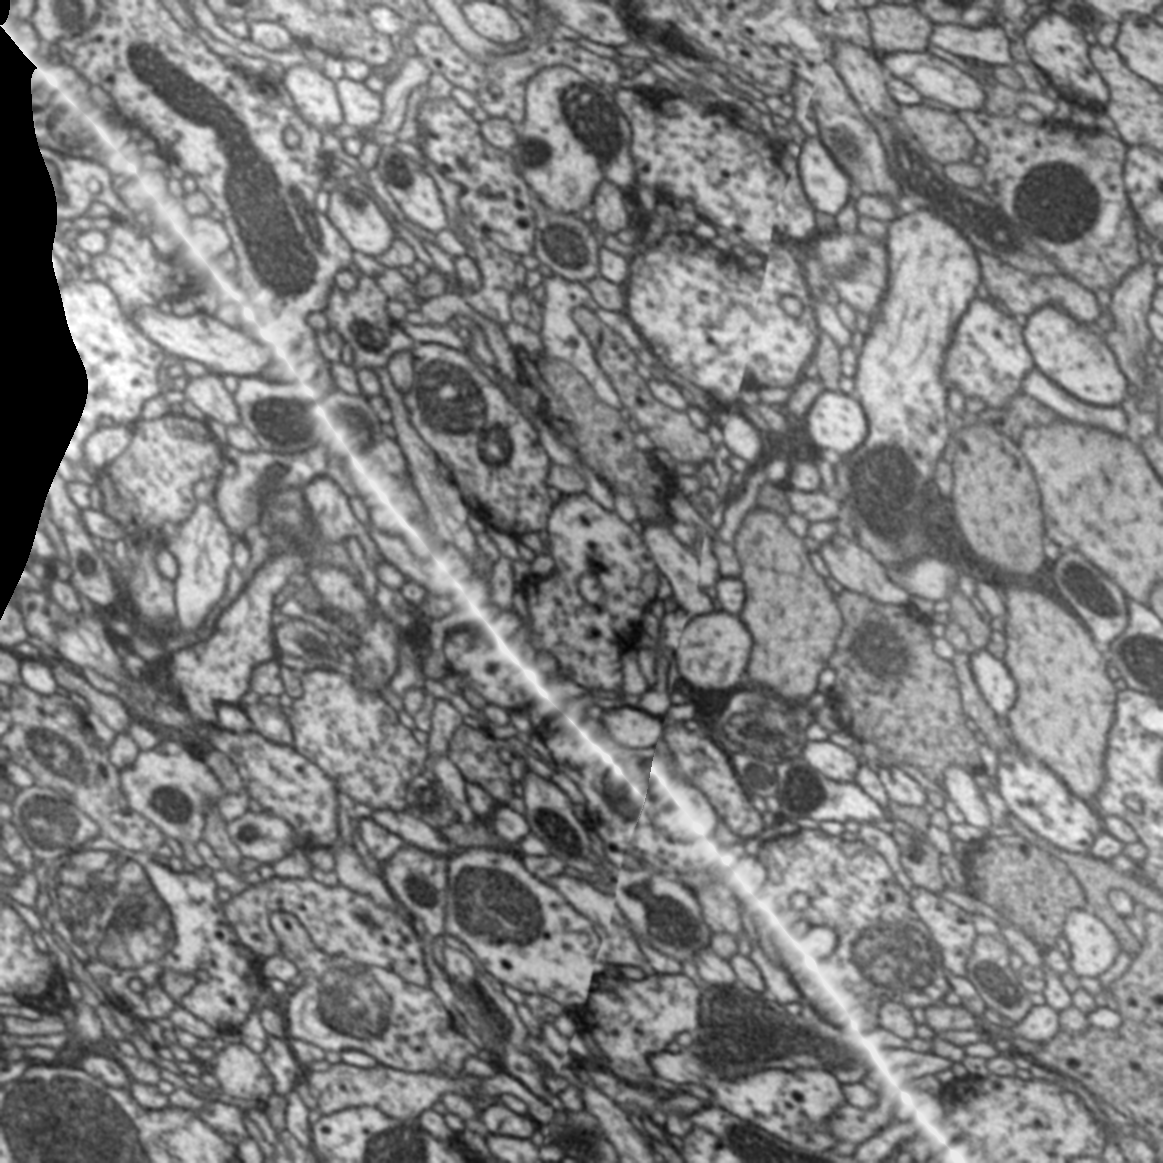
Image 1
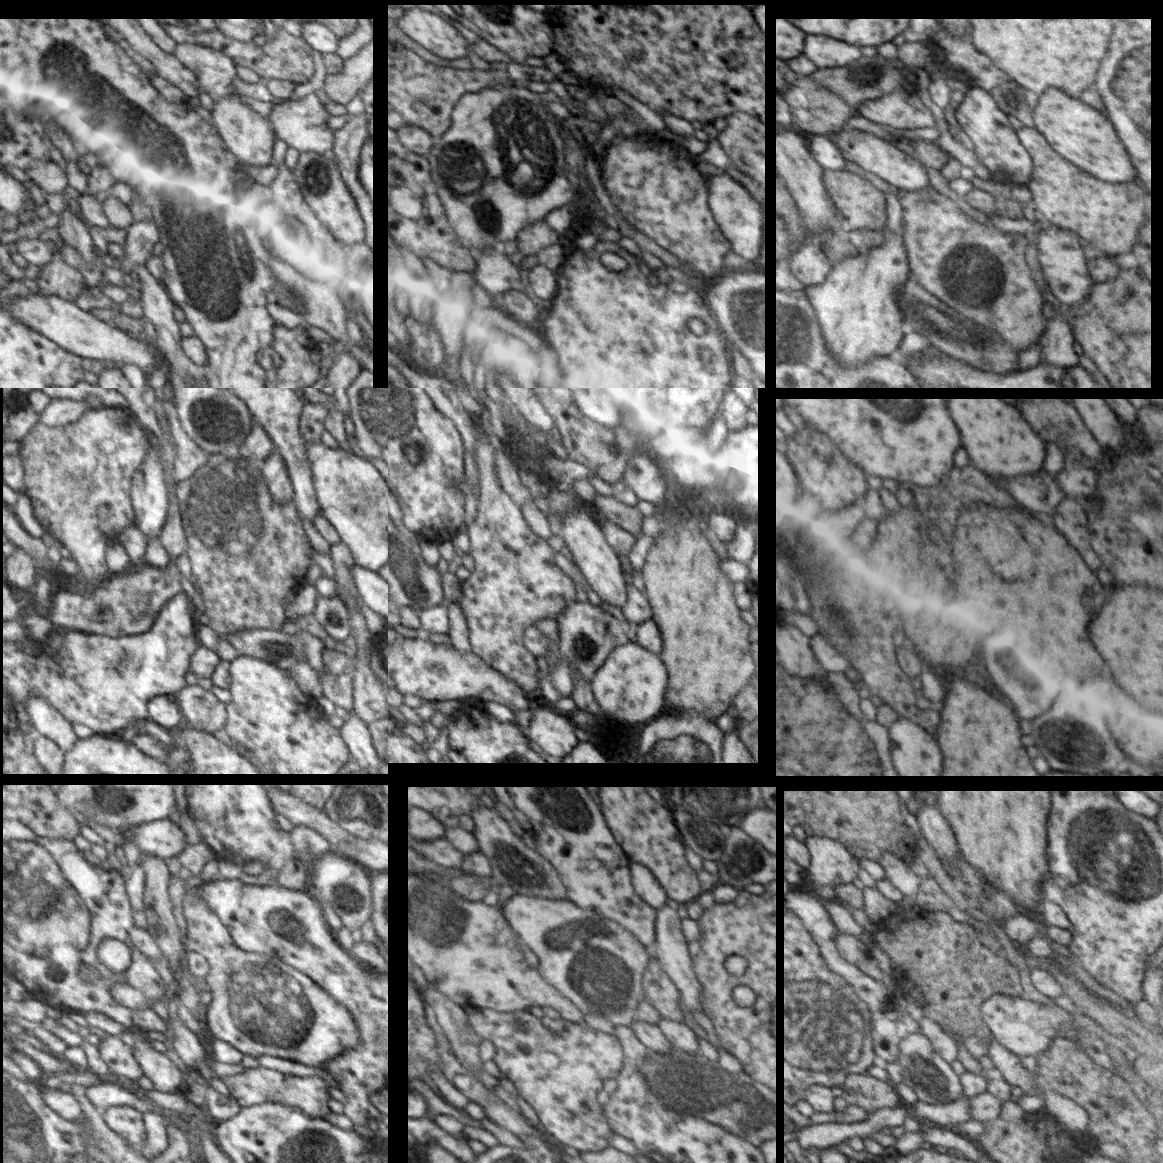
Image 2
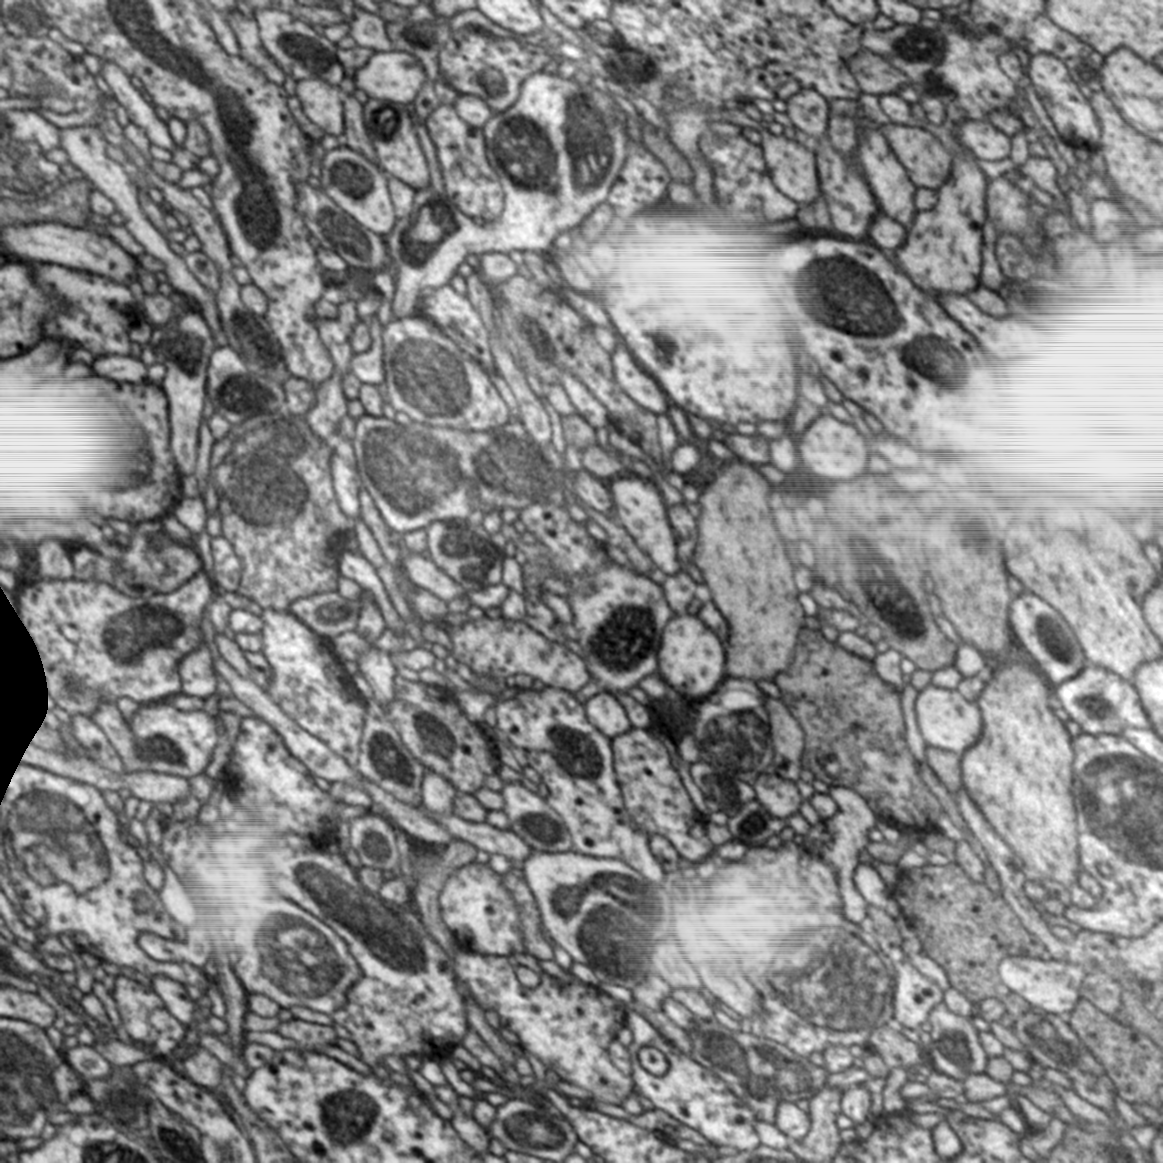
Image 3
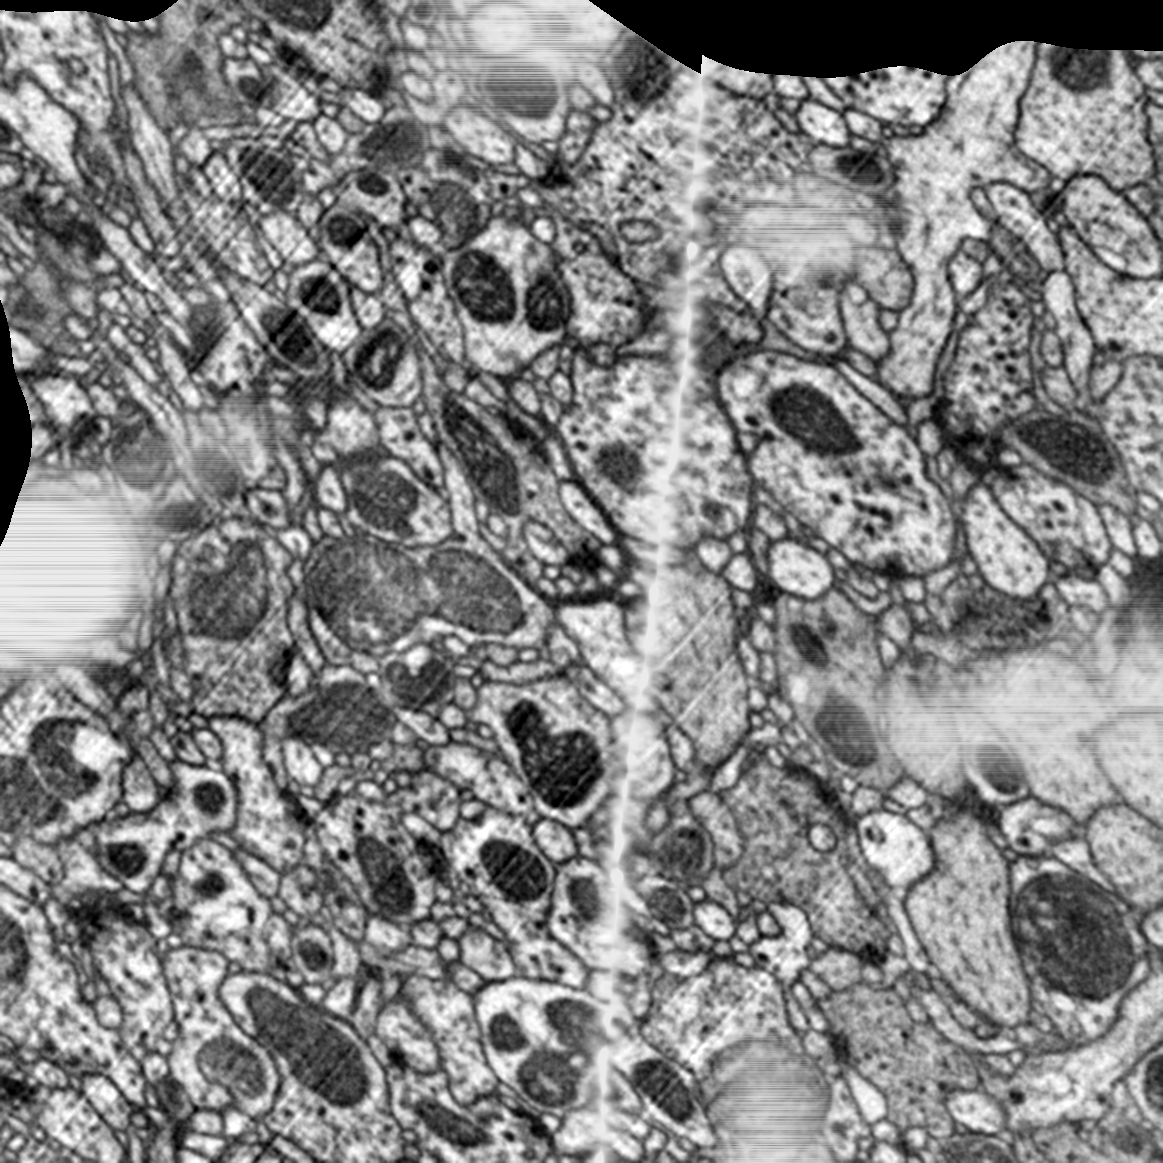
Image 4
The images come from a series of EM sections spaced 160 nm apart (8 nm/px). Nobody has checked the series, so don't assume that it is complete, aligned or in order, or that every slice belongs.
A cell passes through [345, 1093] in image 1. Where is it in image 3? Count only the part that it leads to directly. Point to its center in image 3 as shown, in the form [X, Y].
[312, 1036]

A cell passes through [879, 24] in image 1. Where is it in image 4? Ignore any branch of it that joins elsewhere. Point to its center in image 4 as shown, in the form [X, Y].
[811, 190]

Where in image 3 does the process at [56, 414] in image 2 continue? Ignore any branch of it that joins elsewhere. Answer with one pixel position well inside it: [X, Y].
[117, 369]

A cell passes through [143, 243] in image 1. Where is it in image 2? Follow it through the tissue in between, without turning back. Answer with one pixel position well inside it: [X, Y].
[58, 279]

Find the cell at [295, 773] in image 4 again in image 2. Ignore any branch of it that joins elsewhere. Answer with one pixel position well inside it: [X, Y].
[356, 733]

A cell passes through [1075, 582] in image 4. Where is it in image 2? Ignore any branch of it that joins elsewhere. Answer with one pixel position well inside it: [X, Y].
[1040, 492]

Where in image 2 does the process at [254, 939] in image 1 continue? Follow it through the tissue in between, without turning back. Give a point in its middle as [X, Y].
[290, 926]

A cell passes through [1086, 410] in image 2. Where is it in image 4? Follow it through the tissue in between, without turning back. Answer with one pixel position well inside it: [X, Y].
[1117, 525]

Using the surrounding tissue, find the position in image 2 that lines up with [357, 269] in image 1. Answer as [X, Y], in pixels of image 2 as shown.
[290, 294]

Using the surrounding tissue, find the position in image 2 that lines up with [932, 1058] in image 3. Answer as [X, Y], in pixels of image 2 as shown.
[914, 1103]

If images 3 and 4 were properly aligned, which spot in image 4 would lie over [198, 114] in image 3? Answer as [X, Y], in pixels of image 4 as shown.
[158, 226]

